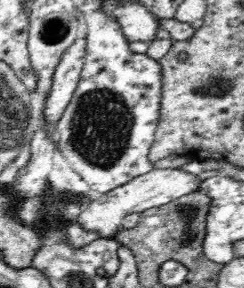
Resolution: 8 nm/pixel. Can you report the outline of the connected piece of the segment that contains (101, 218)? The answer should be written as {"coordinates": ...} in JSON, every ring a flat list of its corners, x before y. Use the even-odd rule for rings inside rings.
{"coordinates":[[155,168,149,173,133,177,129,183,119,185,111,191,103,194,98,199,91,201,75,221,85,230,99,233,99,238,113,238,122,227,122,219,132,213,140,214,142,211,159,207,165,203,171,203,175,199,189,195,193,191,201,190,201,179,199,176,181,170,181,168]]}

